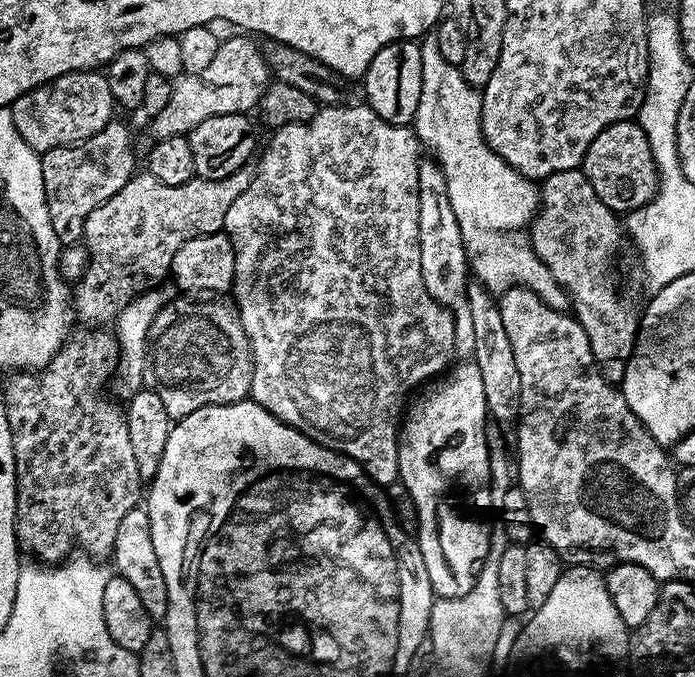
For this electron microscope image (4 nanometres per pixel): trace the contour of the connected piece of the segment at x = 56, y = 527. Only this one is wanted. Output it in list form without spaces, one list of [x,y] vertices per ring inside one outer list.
[[[111,331],[108,332],[80,332],[69,335],[49,364],[35,372],[32,370],[16,370],[4,384],[4,400],[2,407],[8,411],[8,425],[12,435],[12,449],[16,459],[16,542],[29,557],[43,562],[48,566],[55,566],[71,557],[75,544],[81,544],[83,551],[92,558],[111,557],[114,550],[114,537],[118,534],[118,526],[125,514],[130,514],[142,500],[142,481],[138,474],[138,461],[134,458],[134,449],[130,442],[130,430],[126,430],[124,408],[114,401],[104,397],[104,387],[111,376],[117,375],[120,366],[120,341]]]

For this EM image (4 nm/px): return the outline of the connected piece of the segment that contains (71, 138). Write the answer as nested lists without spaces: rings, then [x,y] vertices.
[[[103,71],[71,72],[22,94],[10,105],[14,130],[38,154],[77,144],[102,130],[114,118],[114,101]]]

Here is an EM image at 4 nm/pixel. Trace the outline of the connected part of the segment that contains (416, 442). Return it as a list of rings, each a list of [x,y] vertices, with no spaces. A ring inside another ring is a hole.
[[[474,363],[458,364],[449,367],[435,383],[425,387],[415,397],[416,401],[413,399],[407,405],[402,435],[398,440],[398,480],[406,486],[416,507],[420,553],[426,562],[426,574],[430,578],[432,591],[440,598],[464,596],[474,586],[476,573],[488,558],[490,543],[490,528],[484,525],[480,512],[486,511],[488,503],[494,500],[488,474],[488,443],[484,433],[484,422],[489,419],[489,414],[486,394],[482,390],[482,374],[478,374],[478,366]]]

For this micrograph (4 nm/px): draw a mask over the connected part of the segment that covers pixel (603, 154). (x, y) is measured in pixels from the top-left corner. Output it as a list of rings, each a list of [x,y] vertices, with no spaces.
[[[635,119],[606,126],[606,130],[590,142],[582,171],[590,186],[594,186],[594,194],[598,194],[598,198],[602,198],[602,202],[617,214],[633,212],[656,195],[658,181],[654,154],[650,154],[650,142]]]

